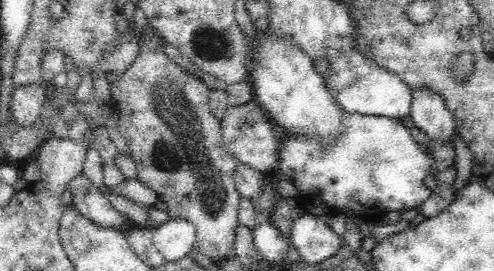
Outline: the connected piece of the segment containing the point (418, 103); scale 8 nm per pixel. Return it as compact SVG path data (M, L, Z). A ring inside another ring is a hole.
M429 89L412 92L410 116L413 126L432 140L452 142L457 136L453 113L447 109L441 95Z

